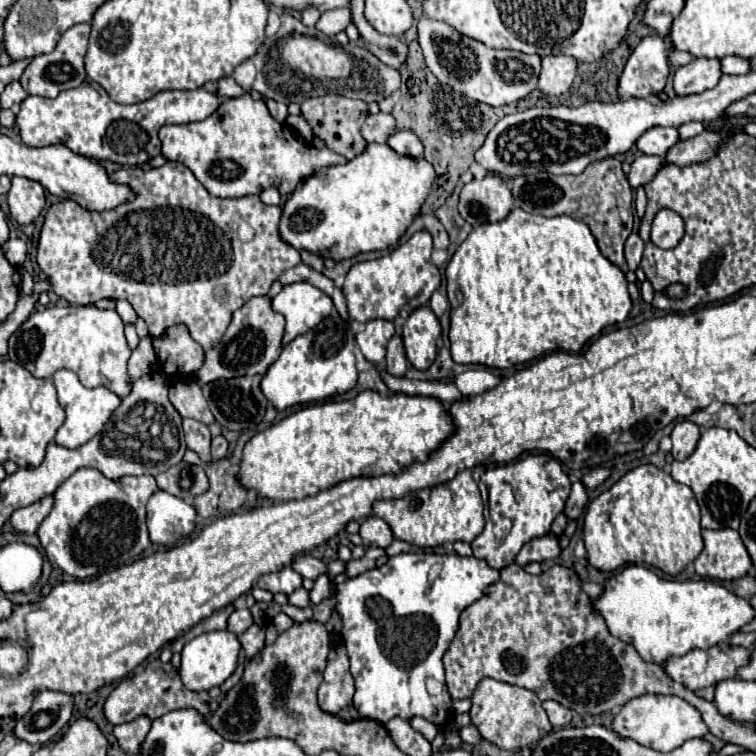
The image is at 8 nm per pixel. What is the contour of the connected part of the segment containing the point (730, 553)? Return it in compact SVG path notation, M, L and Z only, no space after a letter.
M704 529L702 539L704 549L694 561L696 573L700 577L730 581L744 577L752 567L752 559L734 529Z

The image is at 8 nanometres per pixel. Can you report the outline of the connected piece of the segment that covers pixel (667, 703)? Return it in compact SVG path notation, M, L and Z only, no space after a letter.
M640 695L636 699L630 699L614 715L612 731L662 753L680 747L688 739L708 735L708 727L704 725L700 711L688 701L674 695Z

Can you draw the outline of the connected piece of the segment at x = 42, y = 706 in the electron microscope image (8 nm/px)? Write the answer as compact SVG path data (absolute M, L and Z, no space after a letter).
M42 691L28 715L24 715L16 727L14 735L20 741L26 741L30 745L44 745L50 739L54 739L60 729L66 727L66 723L72 717L74 701L70 695L54 693L54 691Z

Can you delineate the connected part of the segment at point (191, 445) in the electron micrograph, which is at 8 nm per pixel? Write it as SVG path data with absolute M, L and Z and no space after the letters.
M184 419L184 435L186 435L188 449L196 451L204 465L212 463L212 455L210 455L210 431L208 431L208 427L204 423L196 421L196 419Z

